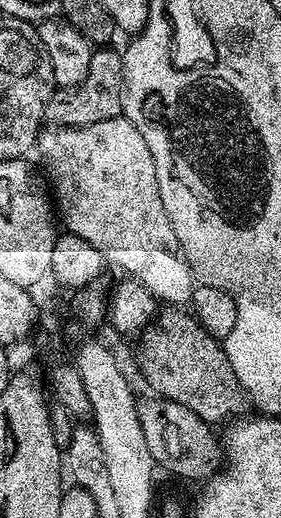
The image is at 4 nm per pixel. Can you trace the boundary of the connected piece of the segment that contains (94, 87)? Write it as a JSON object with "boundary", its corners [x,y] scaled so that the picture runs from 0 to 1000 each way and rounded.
{"boundary":[[[363,89],[335,98],[327,104],[327,122],[313,125],[313,143],[299,151],[299,158],[285,158],[285,166],[267,170],[210,170],[196,168],[185,189],[171,189],[164,199],[164,214],[157,218],[157,232],[167,241],[189,243],[192,247],[295,247],[299,243],[327,243],[342,236],[370,236],[374,232],[395,232],[416,224],[438,222],[434,214],[434,191],[441,189],[441,120],[434,118],[434,100],[413,97],[402,100],[402,91]]]}

